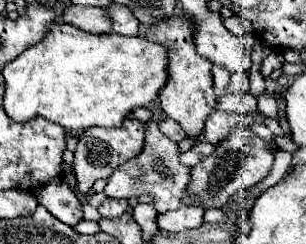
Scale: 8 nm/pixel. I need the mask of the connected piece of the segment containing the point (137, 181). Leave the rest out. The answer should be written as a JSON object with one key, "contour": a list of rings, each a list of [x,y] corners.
{"contour":[[[153,111],[153,119],[147,123],[143,151],[135,159],[125,161],[111,173],[105,185],[105,195],[111,199],[137,199],[141,195],[149,195],[153,199],[155,211],[163,213],[163,211],[185,207],[187,183],[191,181],[191,169],[179,161],[177,143],[173,143],[159,131],[159,119],[163,119],[163,113]]]}

